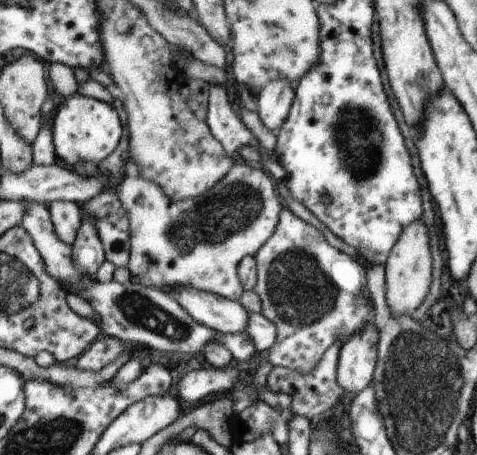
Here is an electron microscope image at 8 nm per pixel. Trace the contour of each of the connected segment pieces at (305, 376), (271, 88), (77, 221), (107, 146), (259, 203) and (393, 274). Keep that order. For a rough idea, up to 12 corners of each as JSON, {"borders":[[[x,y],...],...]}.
{"borders":[[[336,343],[312,373],[273,365],[267,386],[298,416],[327,412],[343,394]],[[288,81],[259,93],[257,112],[268,130],[282,130],[296,98]],[[56,201],[49,210],[57,237],[73,247],[84,222],[81,206]],[[80,93],[51,122],[60,163],[104,162],[125,128],[113,104]],[[240,161],[172,202],[129,175],[131,282],[241,300],[277,231],[274,173]],[[421,220],[384,263],[385,301],[403,317],[425,300],[431,258]]]}

